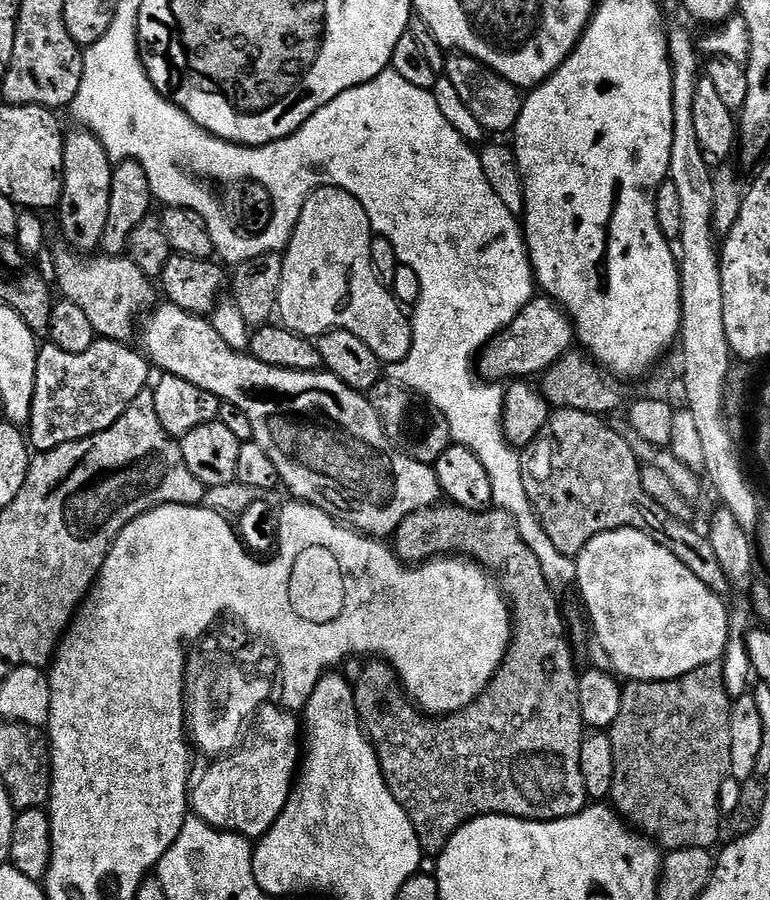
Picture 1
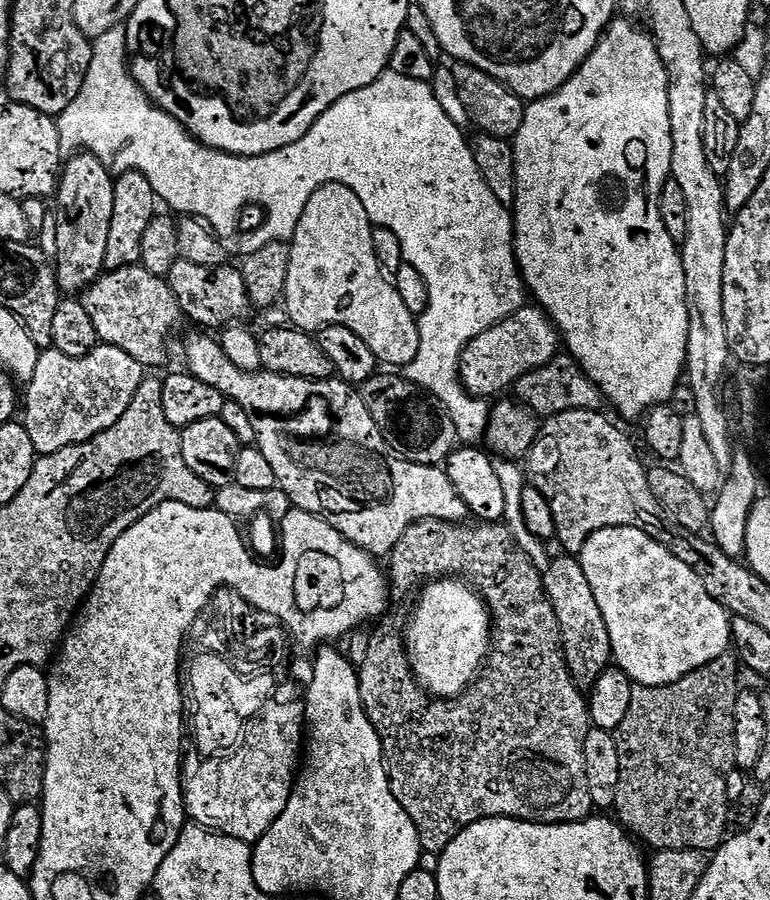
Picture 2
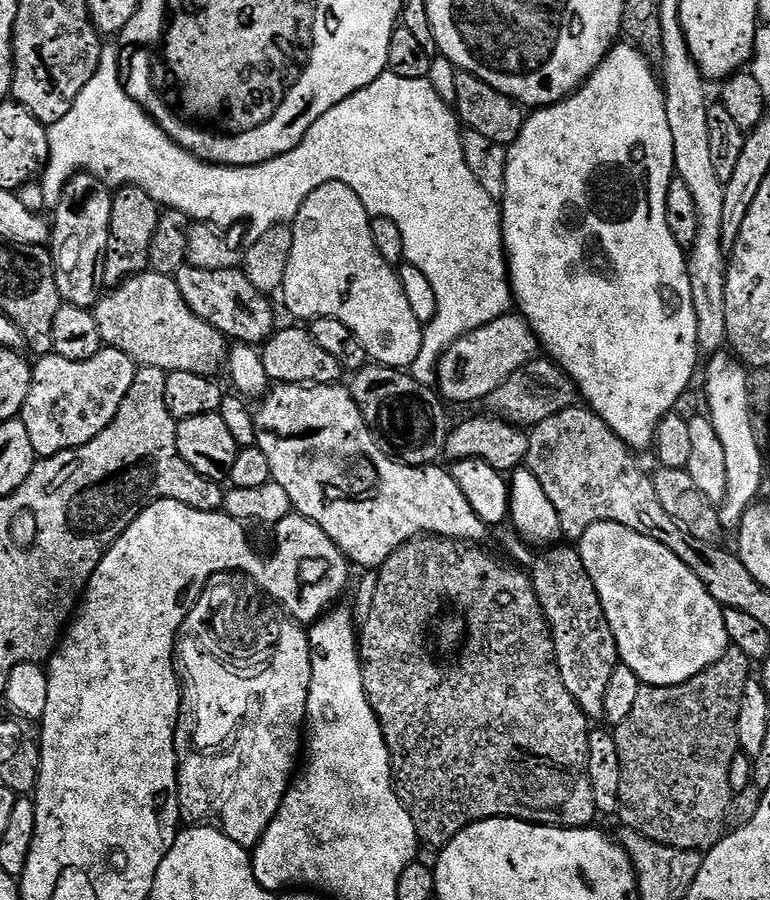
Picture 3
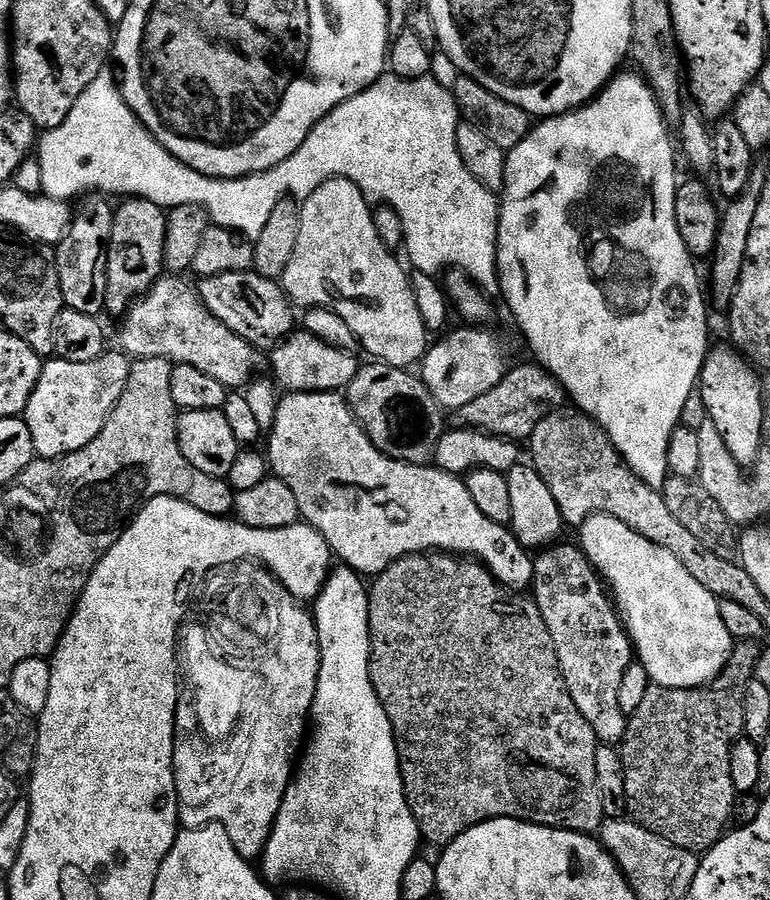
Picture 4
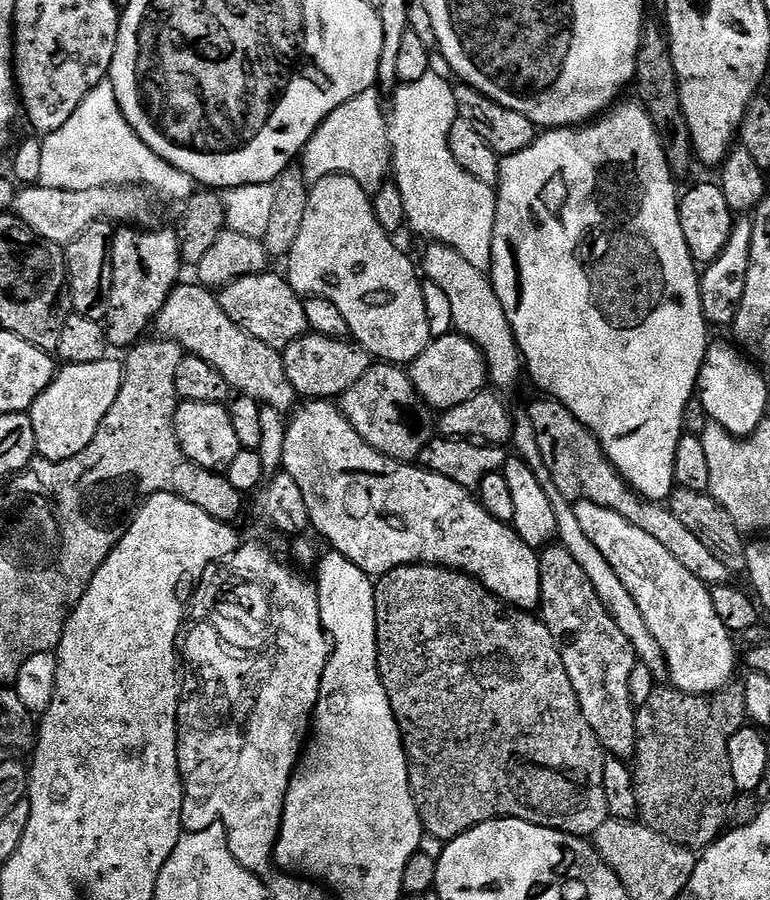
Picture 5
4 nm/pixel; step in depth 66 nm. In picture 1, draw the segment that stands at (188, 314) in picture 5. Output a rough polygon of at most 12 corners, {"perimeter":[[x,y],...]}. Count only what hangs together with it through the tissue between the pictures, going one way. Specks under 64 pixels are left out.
{"perimeter":[[127,255],[56,256],[54,284],[97,337],[131,341],[153,281]]}

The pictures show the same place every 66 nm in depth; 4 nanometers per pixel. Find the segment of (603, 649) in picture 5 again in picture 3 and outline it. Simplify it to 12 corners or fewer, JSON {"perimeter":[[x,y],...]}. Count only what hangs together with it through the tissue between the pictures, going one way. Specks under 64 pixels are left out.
{"perimeter":[[572,546],[530,568],[556,665],[589,721],[604,720],[620,655]]}

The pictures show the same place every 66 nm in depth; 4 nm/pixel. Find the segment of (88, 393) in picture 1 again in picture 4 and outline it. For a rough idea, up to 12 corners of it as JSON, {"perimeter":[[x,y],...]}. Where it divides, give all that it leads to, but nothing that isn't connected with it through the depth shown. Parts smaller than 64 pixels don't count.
{"perimeter":[[123,351],[52,358],[22,413],[37,457],[98,438],[132,369]]}

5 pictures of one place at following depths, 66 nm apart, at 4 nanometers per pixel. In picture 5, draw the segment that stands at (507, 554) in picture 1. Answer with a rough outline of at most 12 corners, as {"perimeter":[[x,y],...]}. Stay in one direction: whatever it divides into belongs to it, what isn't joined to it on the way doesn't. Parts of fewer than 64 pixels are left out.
{"perimeter":[[476,577],[376,585],[425,832],[591,838],[604,747],[554,634]]}

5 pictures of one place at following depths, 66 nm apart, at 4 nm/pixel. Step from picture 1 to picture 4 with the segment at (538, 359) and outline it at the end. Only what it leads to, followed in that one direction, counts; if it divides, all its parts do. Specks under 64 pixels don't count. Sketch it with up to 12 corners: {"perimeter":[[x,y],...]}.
{"perimeter":[[460,326],[418,375],[445,410],[489,393],[509,371],[504,344]]}

